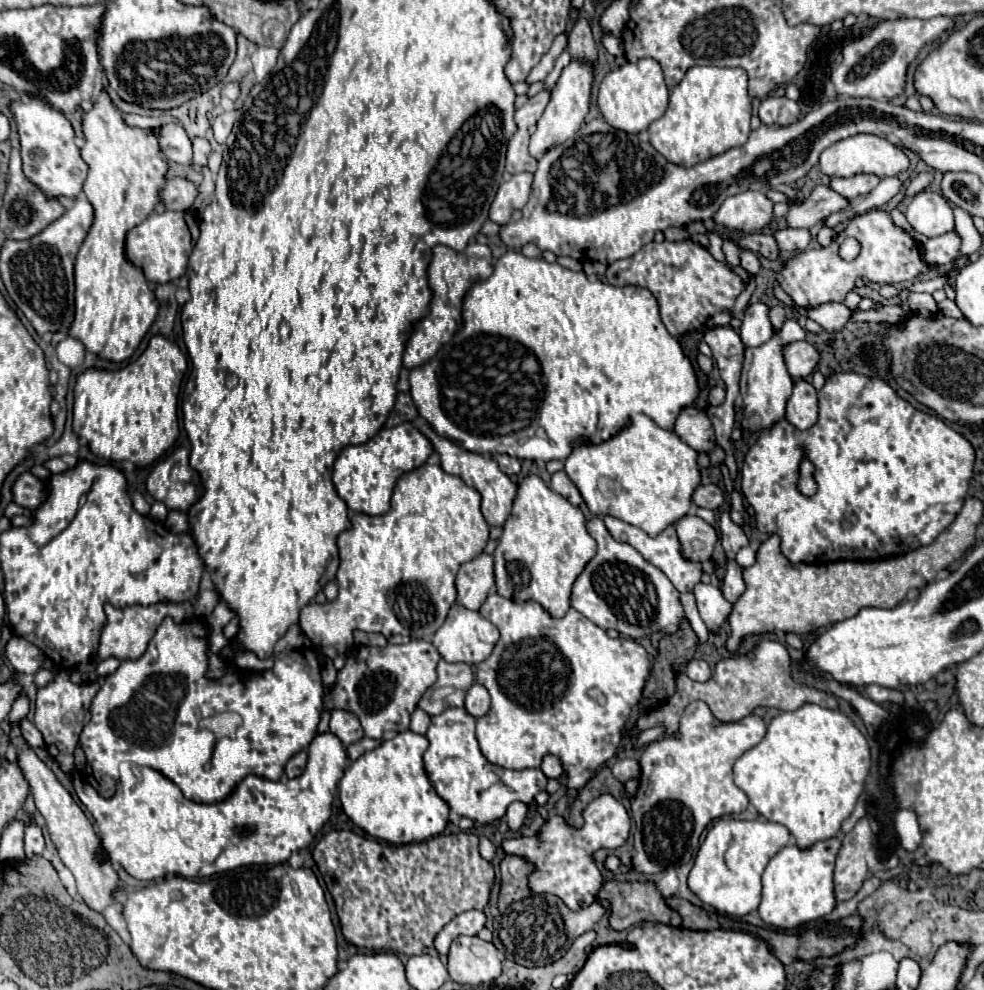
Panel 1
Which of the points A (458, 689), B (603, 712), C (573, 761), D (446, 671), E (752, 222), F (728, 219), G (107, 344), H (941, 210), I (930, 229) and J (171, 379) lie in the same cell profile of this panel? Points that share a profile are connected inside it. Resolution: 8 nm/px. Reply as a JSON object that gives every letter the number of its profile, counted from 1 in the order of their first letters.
{"A":1,"B":2,"C":2,"D":1,"E":3,"F":3,"G":4,"H":5,"I":5,"J":6}

